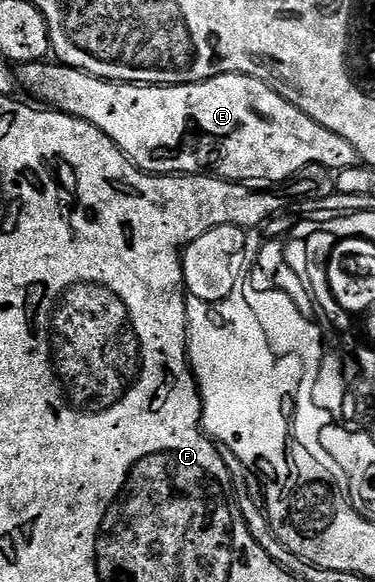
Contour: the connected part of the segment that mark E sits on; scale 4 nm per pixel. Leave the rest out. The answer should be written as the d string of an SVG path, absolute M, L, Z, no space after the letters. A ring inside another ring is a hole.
M42 62L20 65L19 84L22 89L26 88L34 96L34 98L32 97L34 101L42 100L42 102L37 102L48 106L50 109L65 112L69 116L91 122L99 130L103 130L103 134L107 134L107 138L111 138L115 142L115 146L119 146L119 150L123 150L126 158L142 172L174 174L182 173L187 168L217 168L217 172L225 172L225 176L264 176L271 179L273 184L277 184L281 176L289 176L289 172L296 175L297 172L302 170L303 166L308 164L318 164L330 170L355 168L359 164L357 151L353 149L351 142L339 138L339 134L319 126L311 118L307 118L307 114L303 114L303 110L299 110L293 104L286 102L271 86L267 86L261 80L256 80L253 76L240 76L238 72L226 76L216 76L198 84L167 84L164 86L159 84L122 84L116 80L101 80L97 76L92 76L89 72L84 72L78 68L68 68L60 62Z

